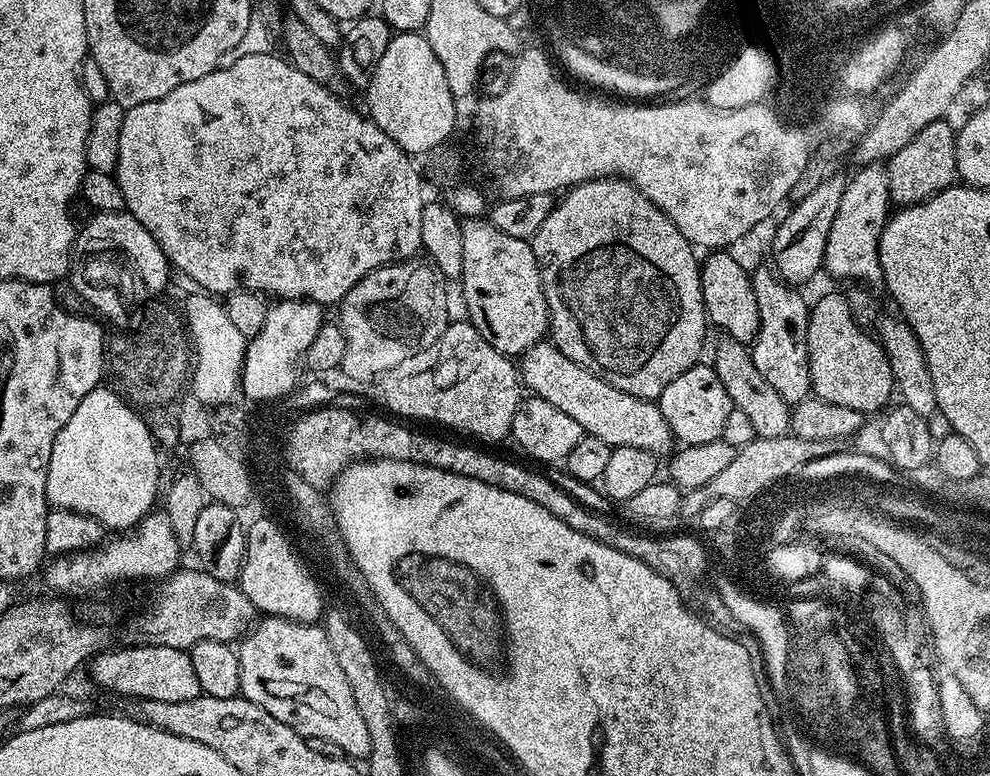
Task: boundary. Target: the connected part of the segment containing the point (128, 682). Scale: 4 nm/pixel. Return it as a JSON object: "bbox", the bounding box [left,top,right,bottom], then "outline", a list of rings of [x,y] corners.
{"bbox":[91,644,202,702],"outline":[[[142,644],[127,646],[117,652],[104,650],[91,661],[92,680],[108,692],[117,692],[120,696],[133,696],[136,702],[153,700],[154,702],[190,702],[202,693],[194,666],[187,651],[182,648]]]}

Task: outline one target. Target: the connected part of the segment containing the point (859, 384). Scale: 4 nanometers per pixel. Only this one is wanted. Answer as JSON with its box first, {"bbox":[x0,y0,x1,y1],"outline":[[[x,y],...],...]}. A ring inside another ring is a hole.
{"bbox":[808,292,894,414],"outline":[[[828,292],[817,304],[811,305],[808,314],[810,378],[815,399],[871,414],[889,407],[888,399],[894,396],[894,381],[883,346],[875,335],[867,336],[859,322],[847,295]]]}

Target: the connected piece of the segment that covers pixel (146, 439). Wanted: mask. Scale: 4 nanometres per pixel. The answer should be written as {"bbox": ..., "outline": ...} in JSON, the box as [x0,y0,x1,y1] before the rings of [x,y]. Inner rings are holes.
{"bbox":[46,386,160,530],"outline":[[[97,386],[78,402],[78,410],[70,414],[70,422],[58,430],[54,450],[50,450],[50,466],[46,470],[46,498],[52,508],[69,508],[98,521],[106,530],[135,528],[153,511],[156,491],[160,488],[160,460],[156,457],[158,444],[150,430],[141,428],[143,420],[136,420],[131,412],[121,407],[121,401],[109,395],[104,386]]]}

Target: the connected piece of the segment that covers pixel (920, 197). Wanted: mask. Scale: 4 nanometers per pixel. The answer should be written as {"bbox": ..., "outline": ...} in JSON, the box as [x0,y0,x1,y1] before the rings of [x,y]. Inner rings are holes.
{"bbox":[886,119,957,205],"outline":[[[947,119],[930,122],[930,126],[926,126],[913,140],[906,142],[906,146],[898,150],[898,154],[888,157],[886,161],[888,194],[893,205],[920,204],[957,183],[957,129],[951,128],[948,123]]]}

